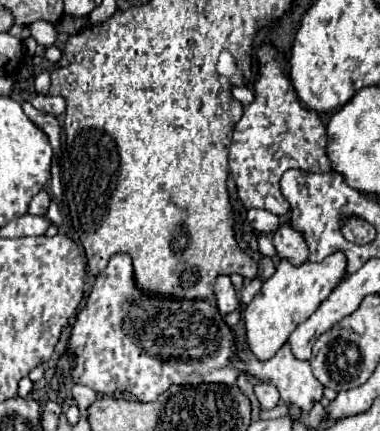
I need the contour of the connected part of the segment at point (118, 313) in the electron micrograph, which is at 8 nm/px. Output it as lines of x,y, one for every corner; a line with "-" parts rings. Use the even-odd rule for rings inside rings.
115,253
115,255
109,259
105,271
99,273
99,275
95,277
93,289
91,289
91,293
89,293
89,297
87,297
83,309
79,311
79,315
77,315
77,319
75,319
73,327
71,327
69,347
73,349
75,361
73,361
73,367
71,367
69,373
71,373
73,383
87,385
87,387
95,389
99,395
133,393
135,399
139,399
139,401
155,401
155,397
159,397
159,395
161,395
163,391
167,391
171,385
197,385
197,383
223,383
223,385
231,385
231,383
237,381
237,377
239,377
241,373
249,373
249,375
253,375
255,379
259,379
259,381
263,381
263,383
271,383
271,385
275,385
275,387
279,389
279,393
281,393
281,399
283,399
285,403
289,403
289,405
297,405
301,411
309,411
309,409
313,407
313,403
319,401
319,399
323,397
323,385
321,385
321,383
315,379
315,375
311,373
311,365
309,365
309,361
299,361
299,359
291,353
289,343
285,343
285,345
283,345
283,347
281,347
281,349
279,349
271,359
267,359
267,361
259,361
259,359
251,353
251,349
249,349
247,345
245,345
241,351
235,351
235,353
231,353
231,355
227,357
227,349
229,349
231,345
235,345
235,333
233,333
233,329
223,321
223,315
219,313
219,309
217,309
215,305
211,305
209,301
203,301
203,299
177,299
177,297
171,297
171,295
169,295
169,297
161,297
161,295
159,295
159,297
157,297
157,295
145,295
145,293
137,287
137,283
135,283
131,255
129,255
129,253

